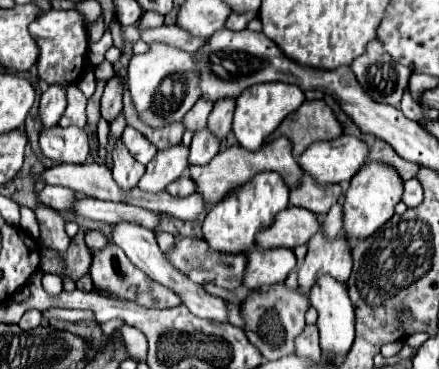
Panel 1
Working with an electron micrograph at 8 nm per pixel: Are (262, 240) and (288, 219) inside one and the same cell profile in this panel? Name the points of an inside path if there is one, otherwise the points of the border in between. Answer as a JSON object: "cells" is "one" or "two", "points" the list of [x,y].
{"cells":"one","points":[[275,230]]}

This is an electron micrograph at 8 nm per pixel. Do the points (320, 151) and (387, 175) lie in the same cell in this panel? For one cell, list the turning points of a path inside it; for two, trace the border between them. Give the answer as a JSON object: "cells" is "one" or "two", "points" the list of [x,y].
{"cells":"two","points":[[346,185],[350,183],[353,176],[368,161]]}

